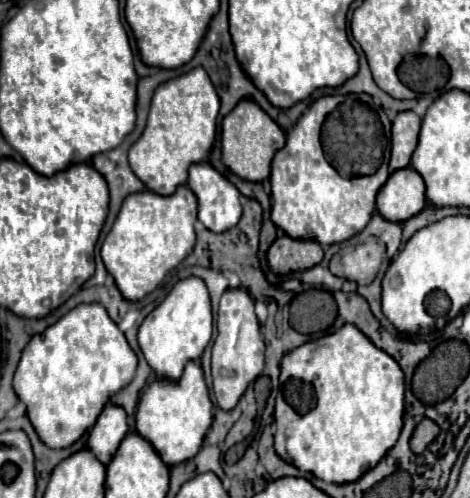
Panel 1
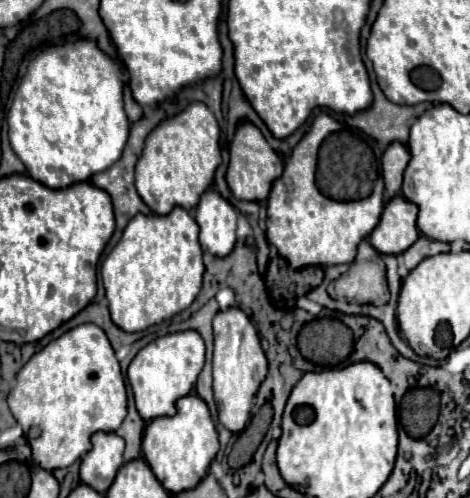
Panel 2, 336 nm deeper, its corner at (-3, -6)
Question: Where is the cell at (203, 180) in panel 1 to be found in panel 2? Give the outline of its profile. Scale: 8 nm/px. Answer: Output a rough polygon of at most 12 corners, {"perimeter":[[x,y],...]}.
{"perimeter":[[209,188],[197,208],[205,252],[235,246],[237,210]]}

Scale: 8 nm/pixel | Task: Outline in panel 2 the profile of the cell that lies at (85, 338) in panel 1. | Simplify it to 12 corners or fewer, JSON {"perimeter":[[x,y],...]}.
{"perimeter":[[79,324],[19,370],[7,404],[43,470],[115,432],[127,388]]}

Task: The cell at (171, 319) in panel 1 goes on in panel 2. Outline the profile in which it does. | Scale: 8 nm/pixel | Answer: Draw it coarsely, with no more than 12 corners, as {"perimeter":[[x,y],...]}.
{"perimeter":[[197,330],[141,348],[127,370],[141,418],[173,416],[205,362]]}

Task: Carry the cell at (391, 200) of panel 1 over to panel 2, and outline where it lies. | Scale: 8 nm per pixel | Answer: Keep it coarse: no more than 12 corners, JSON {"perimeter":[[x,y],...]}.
{"perimeter":[[405,196],[385,204],[369,242],[401,254],[417,238],[417,208]]}

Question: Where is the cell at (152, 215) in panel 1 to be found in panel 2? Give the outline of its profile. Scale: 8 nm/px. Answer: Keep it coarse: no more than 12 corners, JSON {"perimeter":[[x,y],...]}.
{"perimeter":[[185,208],[139,214],[101,266],[111,320],[185,310],[205,272]]}

